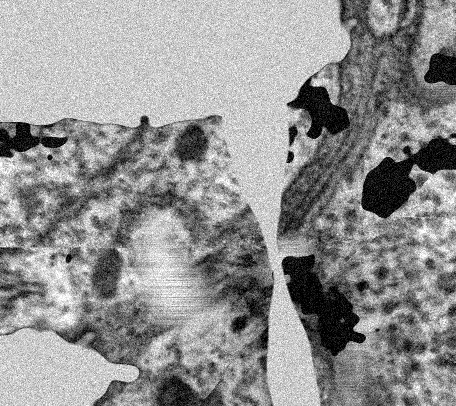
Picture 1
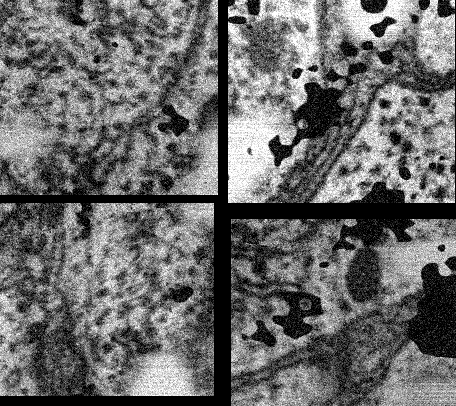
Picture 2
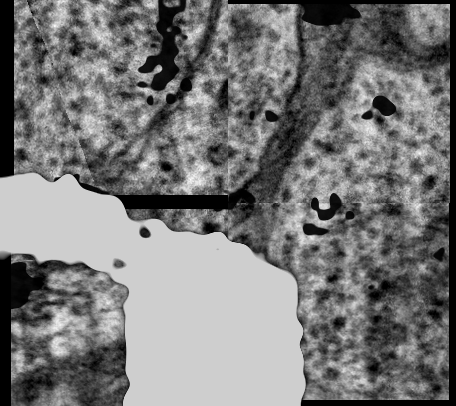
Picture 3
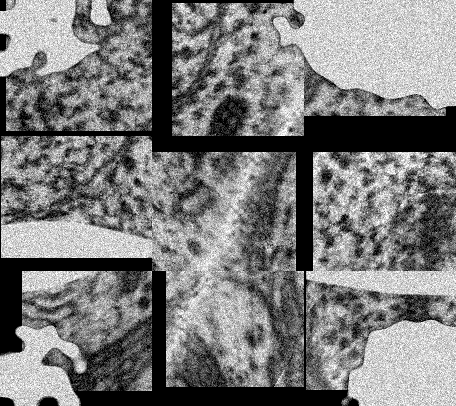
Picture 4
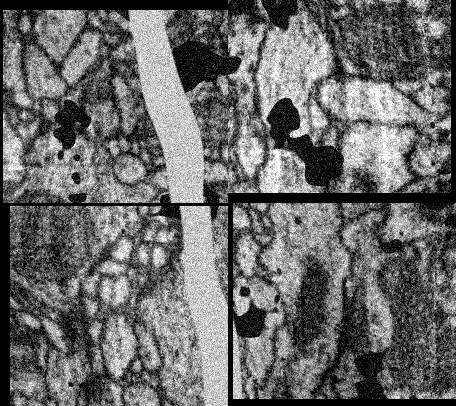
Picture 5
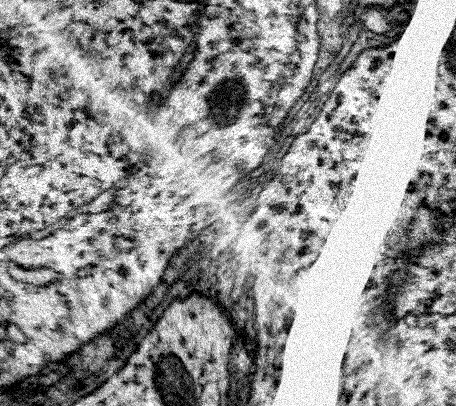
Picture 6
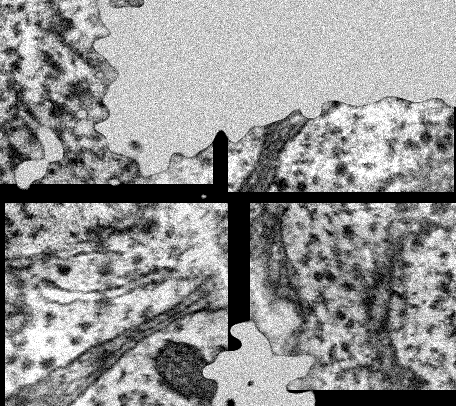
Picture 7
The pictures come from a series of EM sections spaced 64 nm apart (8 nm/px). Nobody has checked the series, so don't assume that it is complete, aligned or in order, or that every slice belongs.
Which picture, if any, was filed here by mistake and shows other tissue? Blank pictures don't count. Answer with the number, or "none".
5

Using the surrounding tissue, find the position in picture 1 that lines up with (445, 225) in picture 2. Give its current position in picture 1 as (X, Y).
(190, 227)

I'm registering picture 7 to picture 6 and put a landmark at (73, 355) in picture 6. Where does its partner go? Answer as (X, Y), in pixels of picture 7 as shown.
(75, 358)

